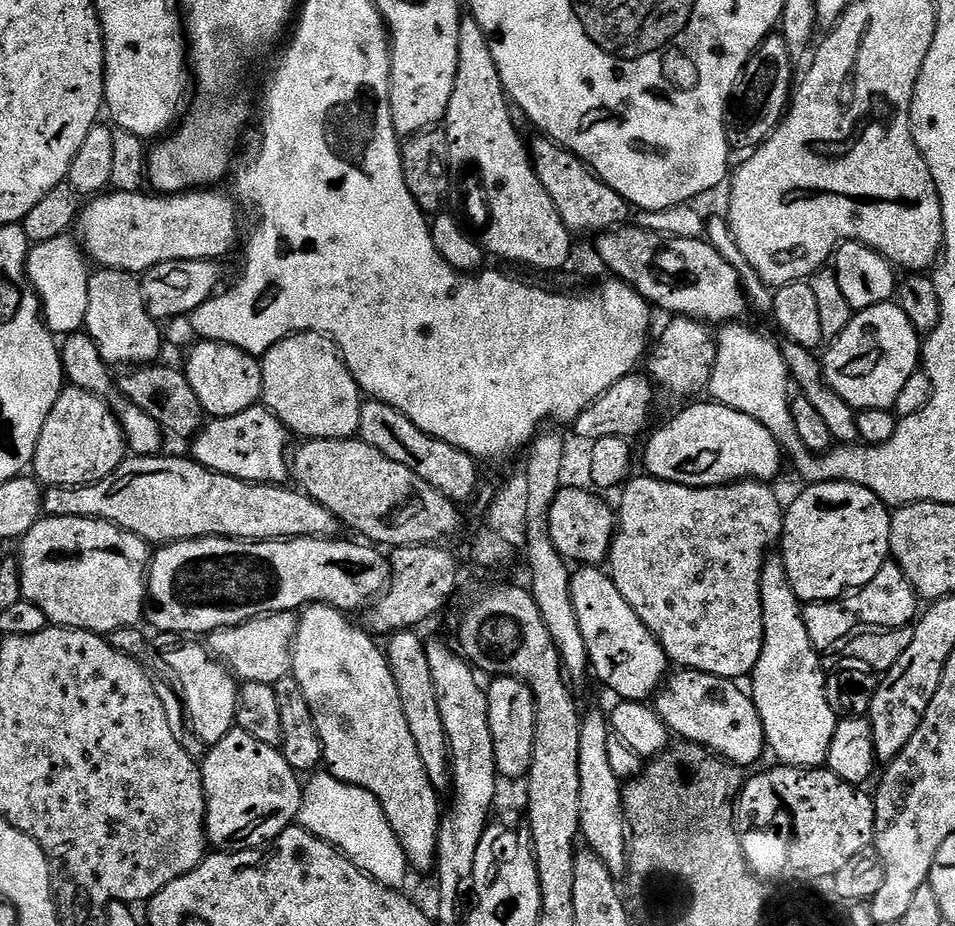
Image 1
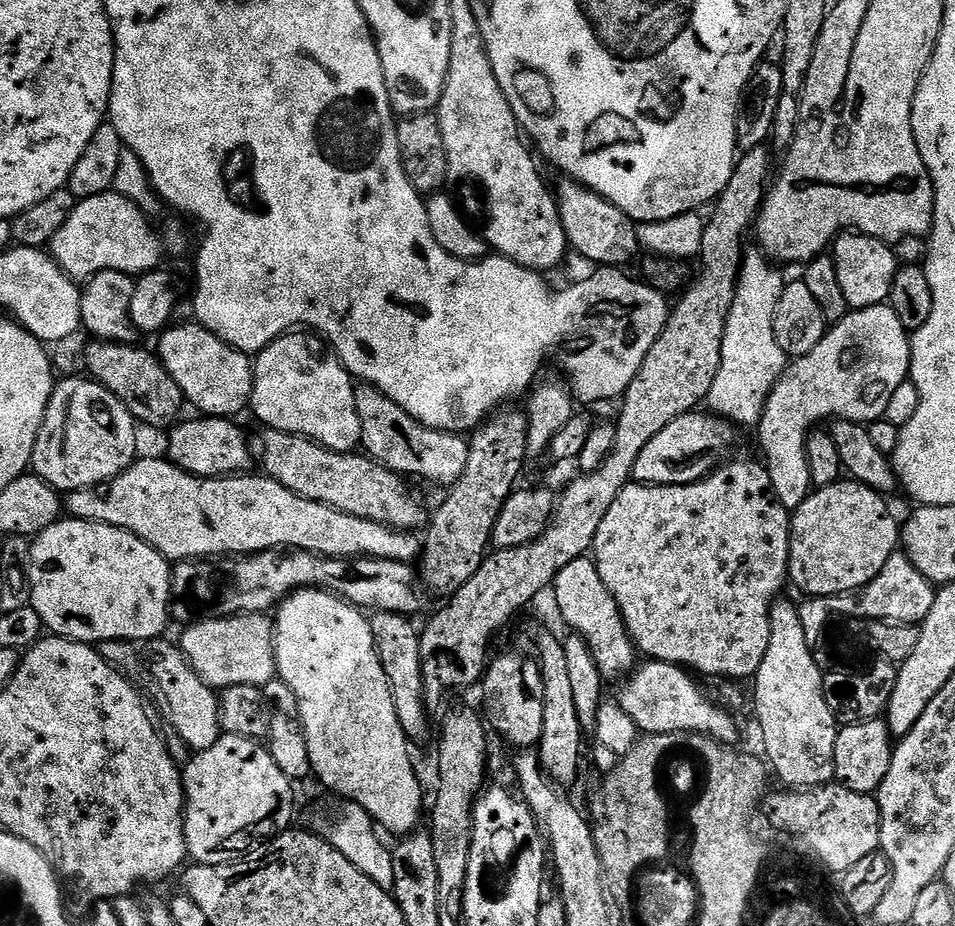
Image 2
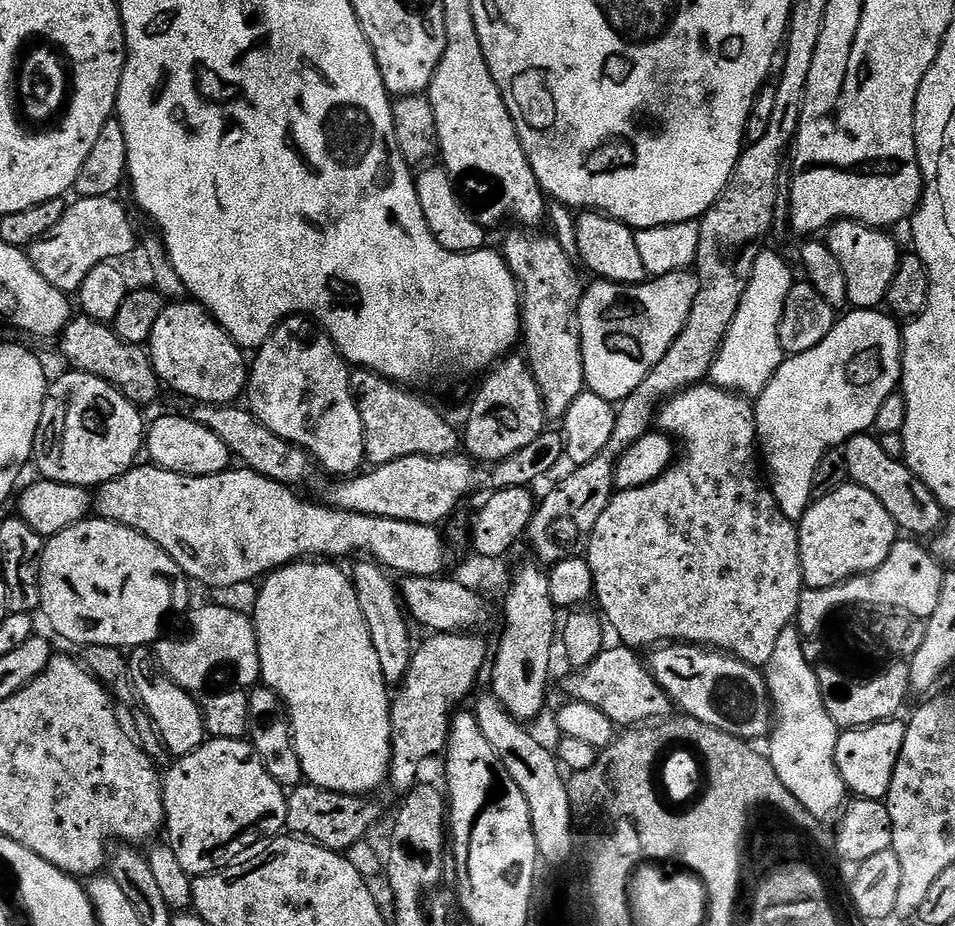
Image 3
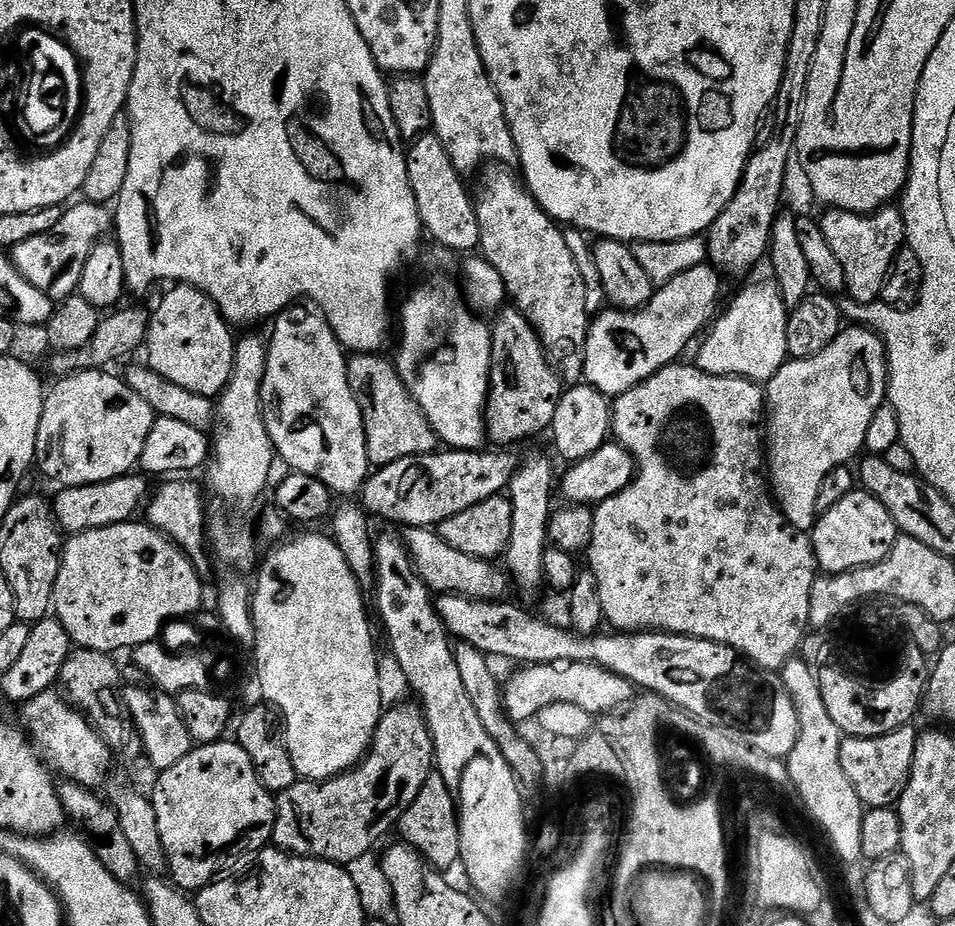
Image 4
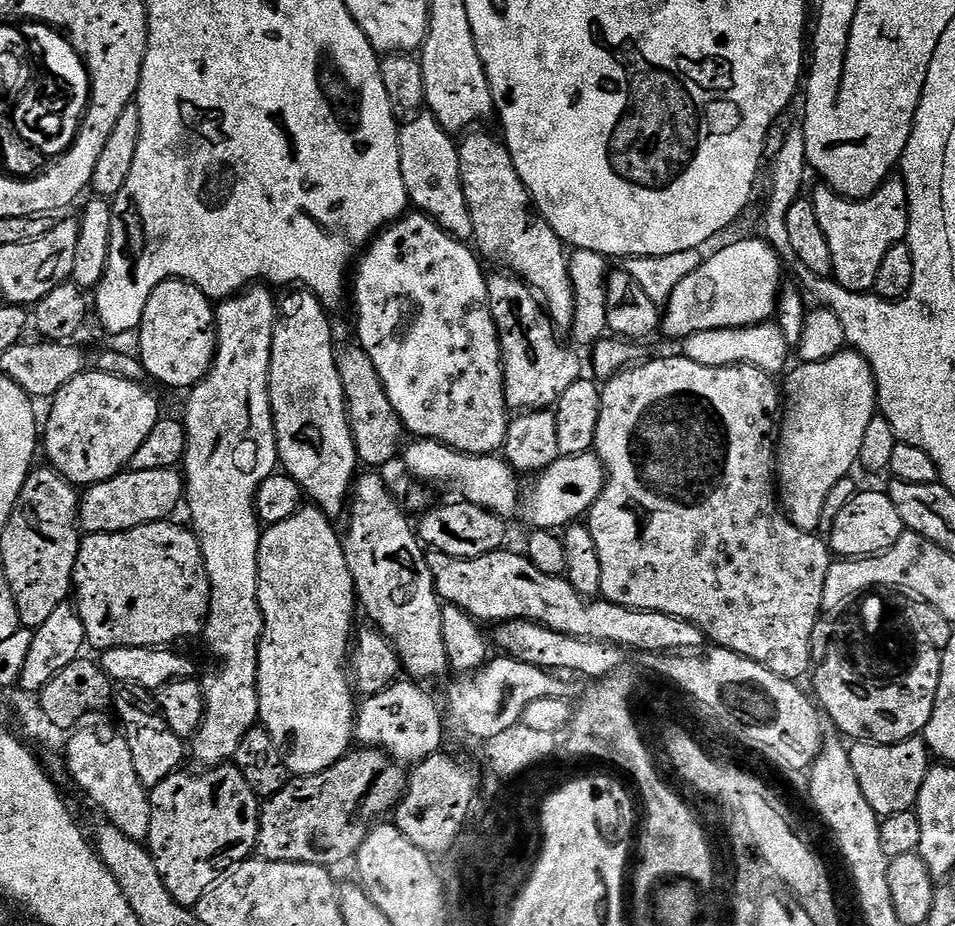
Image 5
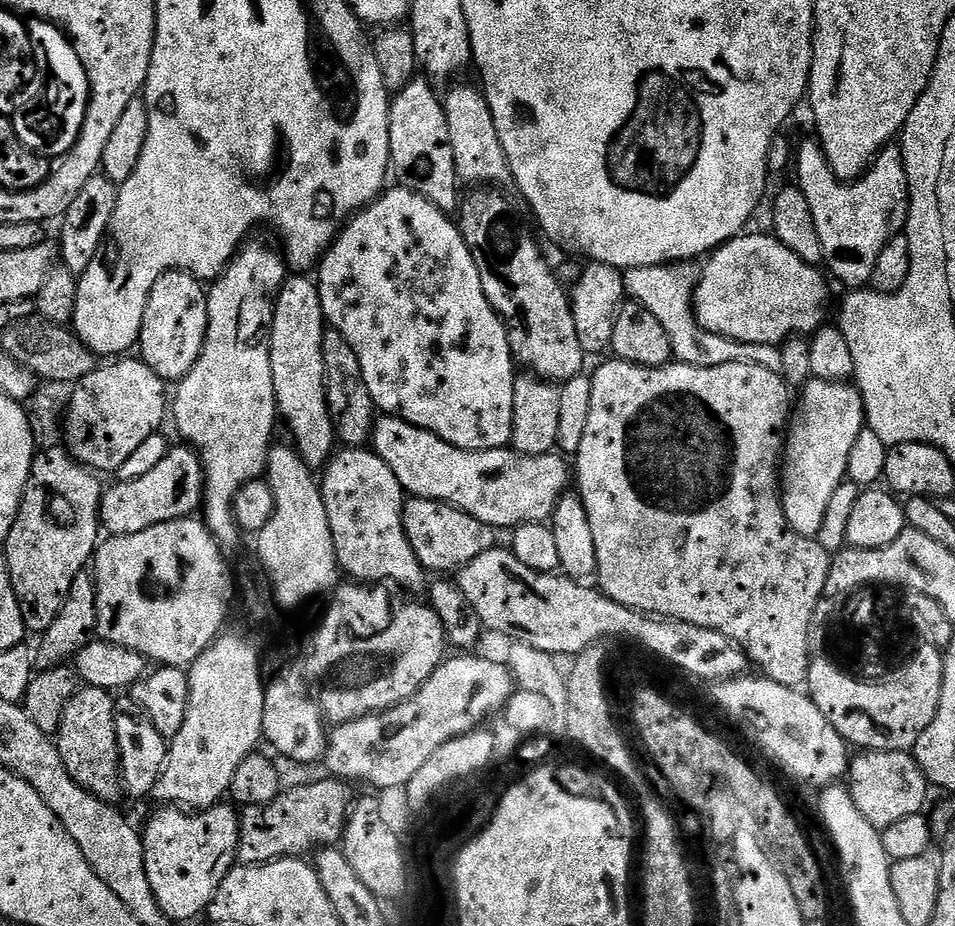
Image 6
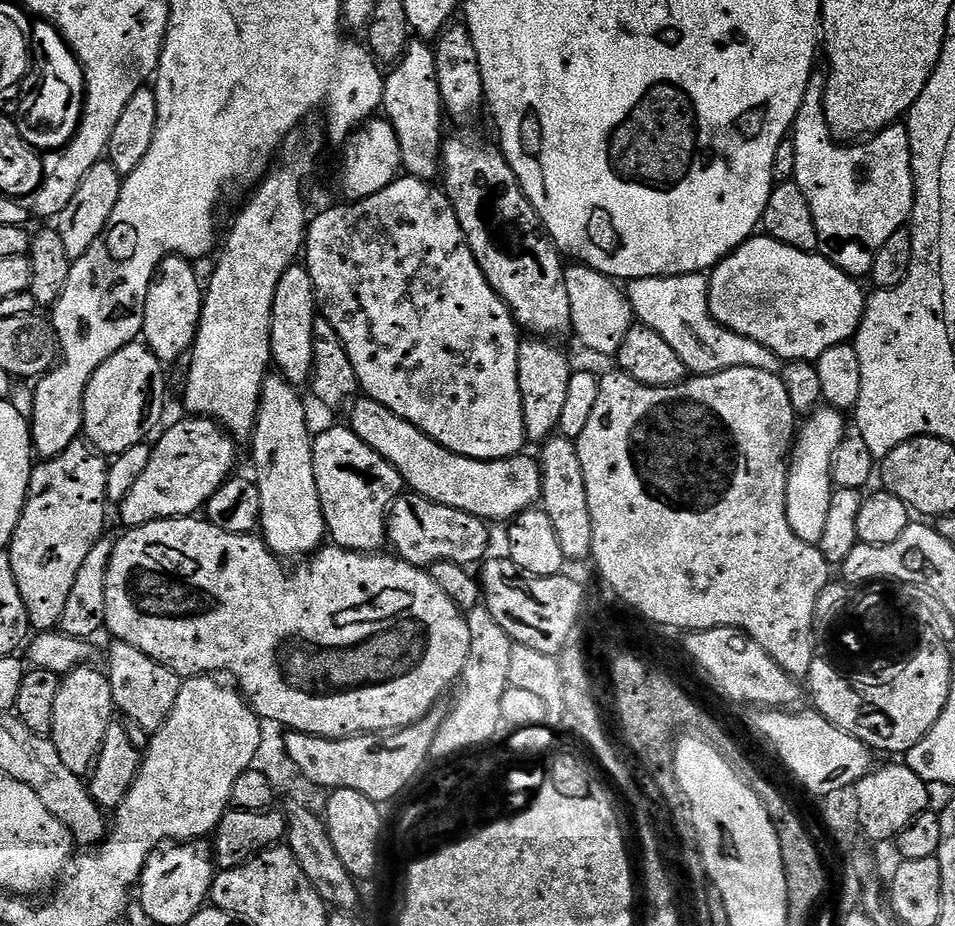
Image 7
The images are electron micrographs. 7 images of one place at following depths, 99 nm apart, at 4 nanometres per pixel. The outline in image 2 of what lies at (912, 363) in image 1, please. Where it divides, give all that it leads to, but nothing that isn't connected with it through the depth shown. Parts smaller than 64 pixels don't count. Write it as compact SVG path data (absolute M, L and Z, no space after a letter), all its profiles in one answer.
M887 303L878 306L870 306L869 308L857 308L849 311L837 324L831 325L825 331L822 342L818 342L818 346L814 346L814 350L810 350L810 354L805 356L797 356L785 367L783 376L779 382L772 388L772 392L768 395L768 401L764 407L764 413L758 417L760 424L760 448L764 451L763 459L766 461L766 467L770 474L770 482L772 483L772 492L780 499L780 505L789 510L794 510L797 506L808 497L812 488L810 482L810 470L806 462L806 454L804 453L804 439L808 437L809 432L813 431L815 420L831 421L833 418L837 420L851 420L854 424L867 425L873 420L879 420L884 415L886 405L890 403L890 397L894 395L894 390L898 390L898 386L902 386L902 382L909 379L912 371L912 342L910 333L907 328L902 326L902 322L898 319L898 314L894 314L894 310Z

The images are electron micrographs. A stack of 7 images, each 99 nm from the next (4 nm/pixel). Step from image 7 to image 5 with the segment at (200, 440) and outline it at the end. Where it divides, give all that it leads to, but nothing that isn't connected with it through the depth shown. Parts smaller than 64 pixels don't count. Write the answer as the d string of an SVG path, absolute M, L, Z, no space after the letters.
M176 468L125 470L109 480L87 485L80 497L80 526L85 533L125 532L156 520L168 520L185 499L184 477Z

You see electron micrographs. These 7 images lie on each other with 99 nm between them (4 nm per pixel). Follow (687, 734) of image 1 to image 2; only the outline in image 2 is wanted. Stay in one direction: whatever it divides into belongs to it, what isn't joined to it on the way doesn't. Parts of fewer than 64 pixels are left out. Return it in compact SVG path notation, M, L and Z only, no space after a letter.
M648 660L642 664L619 685L621 688L618 697L620 708L630 714L637 730L648 736L661 736L671 732L700 732L723 744L737 743L736 720L732 717L735 715L713 697L712 701L700 689L701 681L691 671L661 660Z

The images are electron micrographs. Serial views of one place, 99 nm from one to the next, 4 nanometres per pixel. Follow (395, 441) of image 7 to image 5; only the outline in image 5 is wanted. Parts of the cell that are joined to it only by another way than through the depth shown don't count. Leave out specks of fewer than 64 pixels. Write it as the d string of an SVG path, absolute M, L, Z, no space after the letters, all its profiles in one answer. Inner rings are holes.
M416 438L413 444L403 449L404 464L417 476L417 481L425 485L449 484L461 492L463 499L469 504L477 504L494 513L495 516L511 518L520 508L521 477L499 455L470 456L466 452L458 452L455 448L439 444L436 440ZM595 451L577 456L561 456L545 472L535 477L528 501L524 504L524 516L536 530L563 530L577 523L594 506L606 483L606 469Z

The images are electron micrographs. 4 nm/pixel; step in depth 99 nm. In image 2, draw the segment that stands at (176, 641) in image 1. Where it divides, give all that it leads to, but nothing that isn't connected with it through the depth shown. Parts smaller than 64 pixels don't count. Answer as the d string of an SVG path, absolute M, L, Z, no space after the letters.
M157 638L147 641L142 648L142 664L152 671L160 692L164 695L164 704L168 707L168 720L172 723L171 731L180 737L193 753L205 752L218 742L222 735L220 727L220 697L217 689L206 686L202 678L190 666L175 643L168 638Z

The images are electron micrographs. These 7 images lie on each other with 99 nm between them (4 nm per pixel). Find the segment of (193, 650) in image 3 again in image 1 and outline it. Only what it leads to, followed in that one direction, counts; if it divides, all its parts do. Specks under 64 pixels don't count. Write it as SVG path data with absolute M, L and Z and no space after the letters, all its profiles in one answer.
M275 612L259 616L232 628L220 628L206 636L206 647L240 682L275 685L292 671L292 643L296 637L296 612Z

